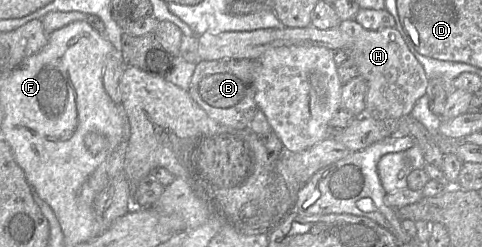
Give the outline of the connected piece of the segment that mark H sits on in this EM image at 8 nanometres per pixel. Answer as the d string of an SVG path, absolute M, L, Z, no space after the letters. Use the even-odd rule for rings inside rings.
M355 19L340 21L338 28L352 38L348 56L354 58L358 74L367 82L365 114L377 120L400 119L410 115L416 101L427 93L429 79L402 34L395 27L368 30Z

